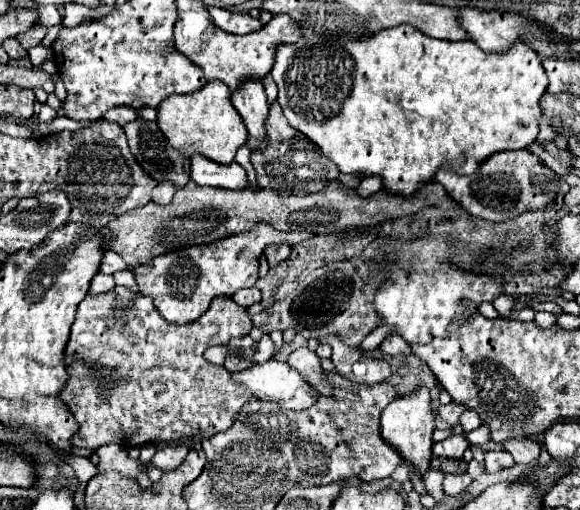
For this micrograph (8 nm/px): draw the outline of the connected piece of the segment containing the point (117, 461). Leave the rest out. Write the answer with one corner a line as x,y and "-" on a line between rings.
102,445
102,447
98,447
98,457
100,457
100,463
98,463
100,471
114,469
130,479
136,479
138,461
130,459
126,449
122,449
118,445

